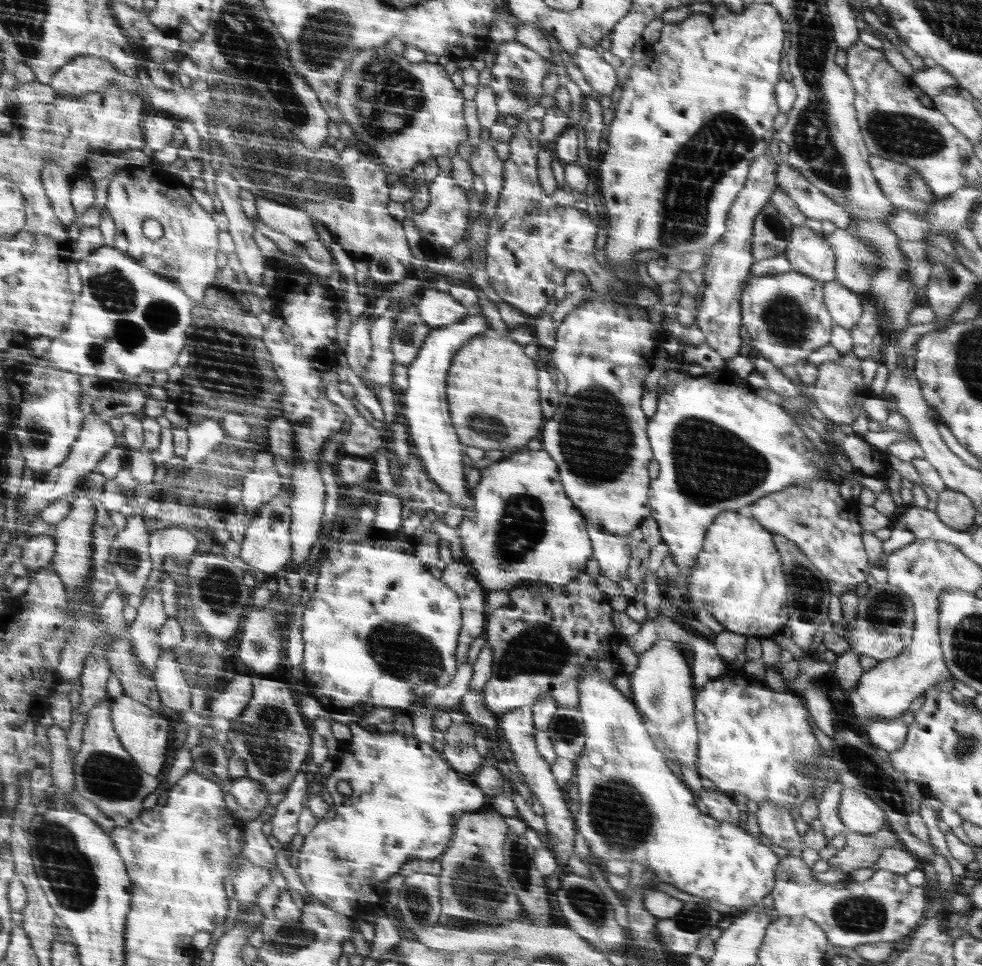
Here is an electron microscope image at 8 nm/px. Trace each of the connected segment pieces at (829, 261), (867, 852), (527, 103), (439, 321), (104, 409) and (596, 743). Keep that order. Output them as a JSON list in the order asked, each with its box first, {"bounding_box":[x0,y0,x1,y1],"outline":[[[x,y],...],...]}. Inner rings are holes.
[{"bounding_box":[783,224,836,283],"outline":[[[803,224],[794,226],[791,241],[783,252],[790,271],[804,273],[822,283],[835,280],[836,257],[823,235]]]},{"bounding_box":[828,825,906,876],"outline":[[[885,825],[878,832],[864,834],[863,832],[844,831],[846,843],[834,857],[828,860],[828,865],[843,870],[848,876],[853,870],[874,868],[887,848],[901,848],[906,845],[899,840],[898,834]]]},{"bounding_box":[490,40,550,118],"outline":[[[516,40],[503,42],[495,48],[496,54],[491,68],[490,88],[496,93],[496,107],[502,117],[522,116],[525,118],[529,108],[538,105],[545,96],[542,80],[550,72],[550,61],[540,56],[535,49],[528,48]]]},{"bounding_box":[417,287,472,330],"outline":[[[425,287],[423,290],[422,298],[419,297],[417,301],[417,309],[424,322],[431,325],[432,330],[456,324],[472,311],[447,292],[431,287]]]},{"bounding_box":[81,375,148,420],"outline":[[[81,375],[84,384],[84,394],[81,407],[86,416],[100,414],[104,420],[121,417],[123,414],[136,414],[144,412],[148,402],[148,394],[136,387],[133,381],[117,381],[100,378],[100,376]],[[128,384],[128,388],[118,386]],[[134,384],[134,388],[132,388]]]},{"bounding_box":[574,673,780,906],"outline":[[[584,673],[582,679],[579,680],[580,700],[578,710],[583,716],[584,725],[587,726],[587,748],[583,751],[581,757],[575,763],[576,784],[578,786],[578,798],[580,798],[580,809],[574,809],[575,827],[580,834],[584,836],[590,850],[594,852],[593,859],[602,865],[606,862],[617,859],[621,861],[636,861],[649,869],[654,870],[656,874],[655,882],[666,882],[700,898],[706,900],[718,900],[726,906],[754,906],[756,902],[760,902],[764,896],[768,896],[775,888],[775,870],[779,867],[780,860],[778,856],[760,842],[760,838],[756,838],[748,834],[742,827],[731,825],[728,821],[716,820],[713,816],[704,816],[698,808],[696,808],[696,800],[692,796],[692,792],[680,782],[676,780],[674,772],[666,766],[662,754],[658,752],[658,748],[654,746],[654,742],[650,740],[650,734],[644,728],[642,716],[638,714],[638,710],[634,708],[634,704],[630,702],[630,698],[626,698],[616,685],[614,678],[608,678],[606,675],[598,673]]]}]

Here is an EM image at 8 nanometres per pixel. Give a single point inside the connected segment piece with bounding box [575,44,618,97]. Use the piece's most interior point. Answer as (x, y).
(601, 76)

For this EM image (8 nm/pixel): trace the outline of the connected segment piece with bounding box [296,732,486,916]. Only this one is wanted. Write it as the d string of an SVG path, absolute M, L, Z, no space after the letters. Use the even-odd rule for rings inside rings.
M398 732L396 736L370 736L370 742L350 740L335 767L326 769L318 781L331 794L336 816L331 820L321 819L304 837L296 869L312 897L346 916L352 916L352 910L356 908L356 884L364 886L362 900L366 904L381 905L381 902L386 902L385 883L392 874L398 874L398 870L410 860L433 861L440 856L451 844L455 815L485 807L485 792L475 782L462 780L458 771L454 772L446 759L432 750L427 742L414 738L414 735L406 738ZM338 782L348 782L352 794L338 792Z

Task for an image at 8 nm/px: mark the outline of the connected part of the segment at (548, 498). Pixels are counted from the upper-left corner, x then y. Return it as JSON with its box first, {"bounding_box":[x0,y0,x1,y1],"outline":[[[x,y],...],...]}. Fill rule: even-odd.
{"bounding_box":[455,449,593,593],"outline":[[[544,449],[526,450],[510,458],[494,461],[492,466],[481,469],[481,477],[473,494],[475,512],[464,516],[455,526],[466,564],[472,569],[474,580],[487,593],[500,590],[510,592],[528,583],[564,586],[584,572],[586,562],[593,557],[591,537],[583,513],[576,508],[563,488],[559,465],[551,453]]]}

